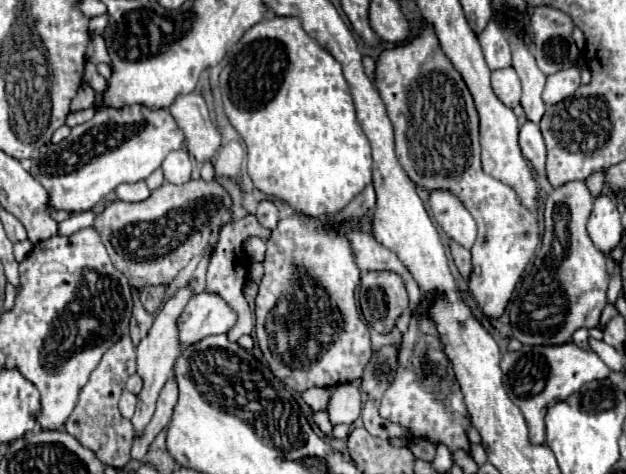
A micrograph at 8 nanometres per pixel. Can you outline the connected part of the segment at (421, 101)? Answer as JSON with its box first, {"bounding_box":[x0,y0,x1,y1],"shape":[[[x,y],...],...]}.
{"bounding_box":[374,21,540,317],"shape":[[[420,21],[420,31],[414,39],[378,55],[374,85],[394,125],[396,155],[406,175],[422,189],[424,185],[442,185],[460,197],[462,205],[476,219],[478,239],[472,247],[474,273],[470,291],[484,315],[500,317],[540,243],[536,215],[520,207],[514,189],[482,171],[478,113],[472,95],[440,49],[432,25]]]}

